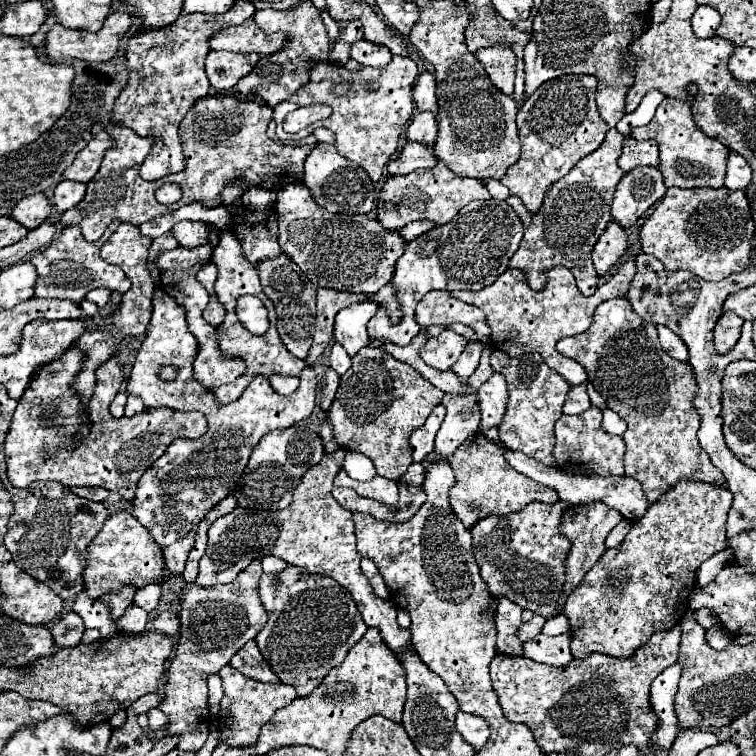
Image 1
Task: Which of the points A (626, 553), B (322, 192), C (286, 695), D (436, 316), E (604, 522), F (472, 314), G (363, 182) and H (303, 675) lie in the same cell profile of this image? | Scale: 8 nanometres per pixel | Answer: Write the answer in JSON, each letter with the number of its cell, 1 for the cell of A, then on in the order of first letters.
{"A":1,"B":2,"C":3,"D":4,"E":5,"F":4,"G":2,"H":6}

